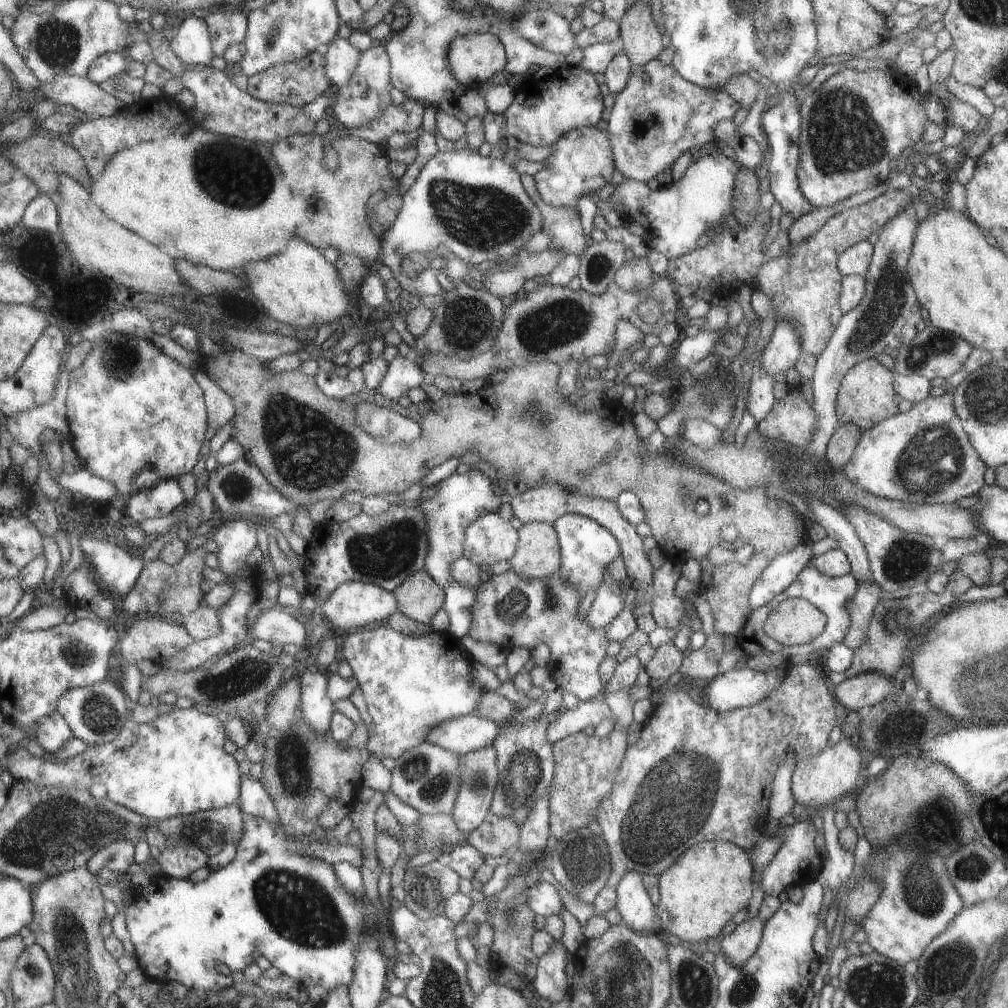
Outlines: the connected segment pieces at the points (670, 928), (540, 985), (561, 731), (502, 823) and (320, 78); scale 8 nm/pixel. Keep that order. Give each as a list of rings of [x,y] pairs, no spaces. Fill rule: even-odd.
[[[703,841],[687,848],[669,868],[657,875],[658,901],[656,920],[658,931],[663,935],[673,935],[692,945],[699,940],[717,937],[725,922],[729,922],[735,912],[741,913],[751,898],[751,866],[748,854],[737,845],[727,841]]]
[[[555,939],[553,946],[537,957],[536,976],[529,985],[532,991],[549,1000],[550,1006],[560,1002],[569,987],[565,981],[565,950],[561,946],[560,939]]]
[[[595,696],[591,700],[579,701],[573,710],[563,710],[563,714],[555,713],[551,716],[549,726],[545,730],[545,740],[549,744],[556,740],[582,731],[587,725],[596,726],[601,720],[609,718],[613,724],[617,724],[613,712],[602,696]]]
[[[487,814],[483,822],[470,832],[469,845],[481,854],[484,864],[495,868],[514,858],[519,829],[511,818]]]
[[[323,49],[315,50],[295,62],[275,64],[259,74],[253,74],[248,80],[248,93],[253,98],[258,98],[265,102],[273,104],[291,104],[299,108],[313,102],[317,96],[327,95],[335,89],[333,82],[329,80],[327,72],[325,72],[325,52]]]

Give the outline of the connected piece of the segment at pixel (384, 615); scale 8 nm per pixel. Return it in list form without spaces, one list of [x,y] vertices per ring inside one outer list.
[[[356,580],[341,584],[319,609],[322,615],[331,622],[333,631],[342,634],[356,631],[363,628],[363,626],[386,623],[393,614],[397,614],[400,611],[394,591],[385,590],[373,583]]]

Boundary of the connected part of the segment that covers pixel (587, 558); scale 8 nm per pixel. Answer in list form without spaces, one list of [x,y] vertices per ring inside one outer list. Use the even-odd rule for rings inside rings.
[[[562,514],[552,522],[552,528],[555,530],[557,546],[559,548],[559,578],[565,586],[575,588],[581,596],[587,594],[587,590],[596,590],[601,584],[603,572],[613,562],[617,556],[620,556],[619,544],[617,540],[597,522],[585,518],[578,514]]]

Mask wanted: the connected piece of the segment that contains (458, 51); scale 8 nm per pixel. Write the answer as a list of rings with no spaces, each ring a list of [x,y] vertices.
[[[485,33],[467,34],[459,36],[449,46],[449,70],[461,84],[480,84],[491,78],[493,74],[504,71],[507,63],[505,58],[504,45],[495,35]]]

